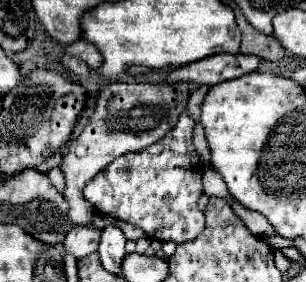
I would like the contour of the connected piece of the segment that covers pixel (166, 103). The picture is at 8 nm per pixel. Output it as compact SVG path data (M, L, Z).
M114 82L106 84L98 96L94 114L82 134L68 142L68 148L64 152L62 160L62 172L66 176L66 190L64 198L70 204L70 220L78 224L88 224L94 218L92 206L82 196L82 188L88 180L92 180L100 170L104 170L114 158L128 154L128 152L140 152L160 138L168 134L180 114L186 112L190 96L190 86L186 82L178 84L124 84Z

